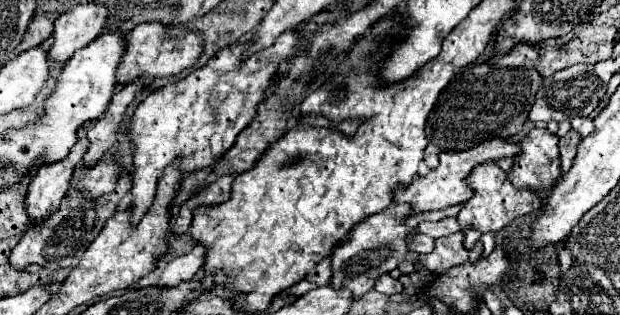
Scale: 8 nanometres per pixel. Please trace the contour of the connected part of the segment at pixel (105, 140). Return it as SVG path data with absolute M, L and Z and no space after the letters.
M133 80L129 84L125 84L111 100L109 108L105 110L103 118L93 122L91 128L87 130L87 136L91 140L91 148L87 150L83 162L93 166L97 160L103 158L105 152L109 152L115 144L117 144L117 132L121 128L123 122L123 114L127 110L127 106L133 102L133 98L137 96L137 92L141 92L145 86L145 80Z

